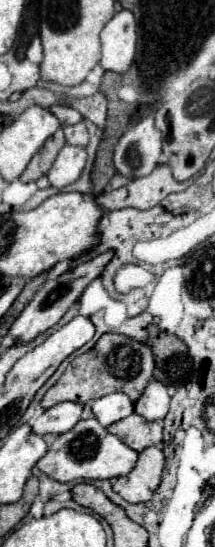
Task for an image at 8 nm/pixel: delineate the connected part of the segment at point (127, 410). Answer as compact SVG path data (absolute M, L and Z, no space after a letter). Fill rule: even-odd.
M114 392L114 394L108 394L108 396L102 396L102 398L94 400L92 412L96 414L96 420L102 426L110 426L110 424L126 418L128 414L132 414L134 402L126 394Z

